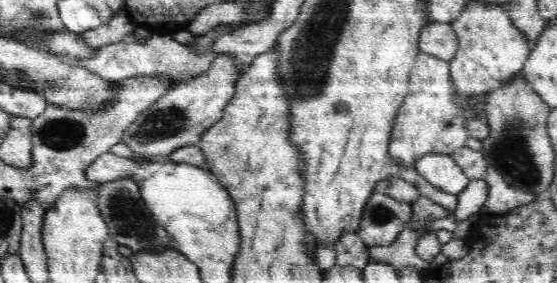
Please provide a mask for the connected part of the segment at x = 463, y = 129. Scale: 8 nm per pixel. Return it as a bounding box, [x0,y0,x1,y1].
[389,52,469,168]

